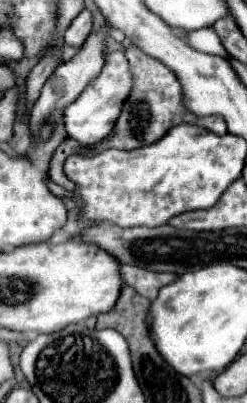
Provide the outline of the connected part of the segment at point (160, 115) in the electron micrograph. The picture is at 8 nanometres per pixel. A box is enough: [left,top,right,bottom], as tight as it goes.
[101,48,227,150]

